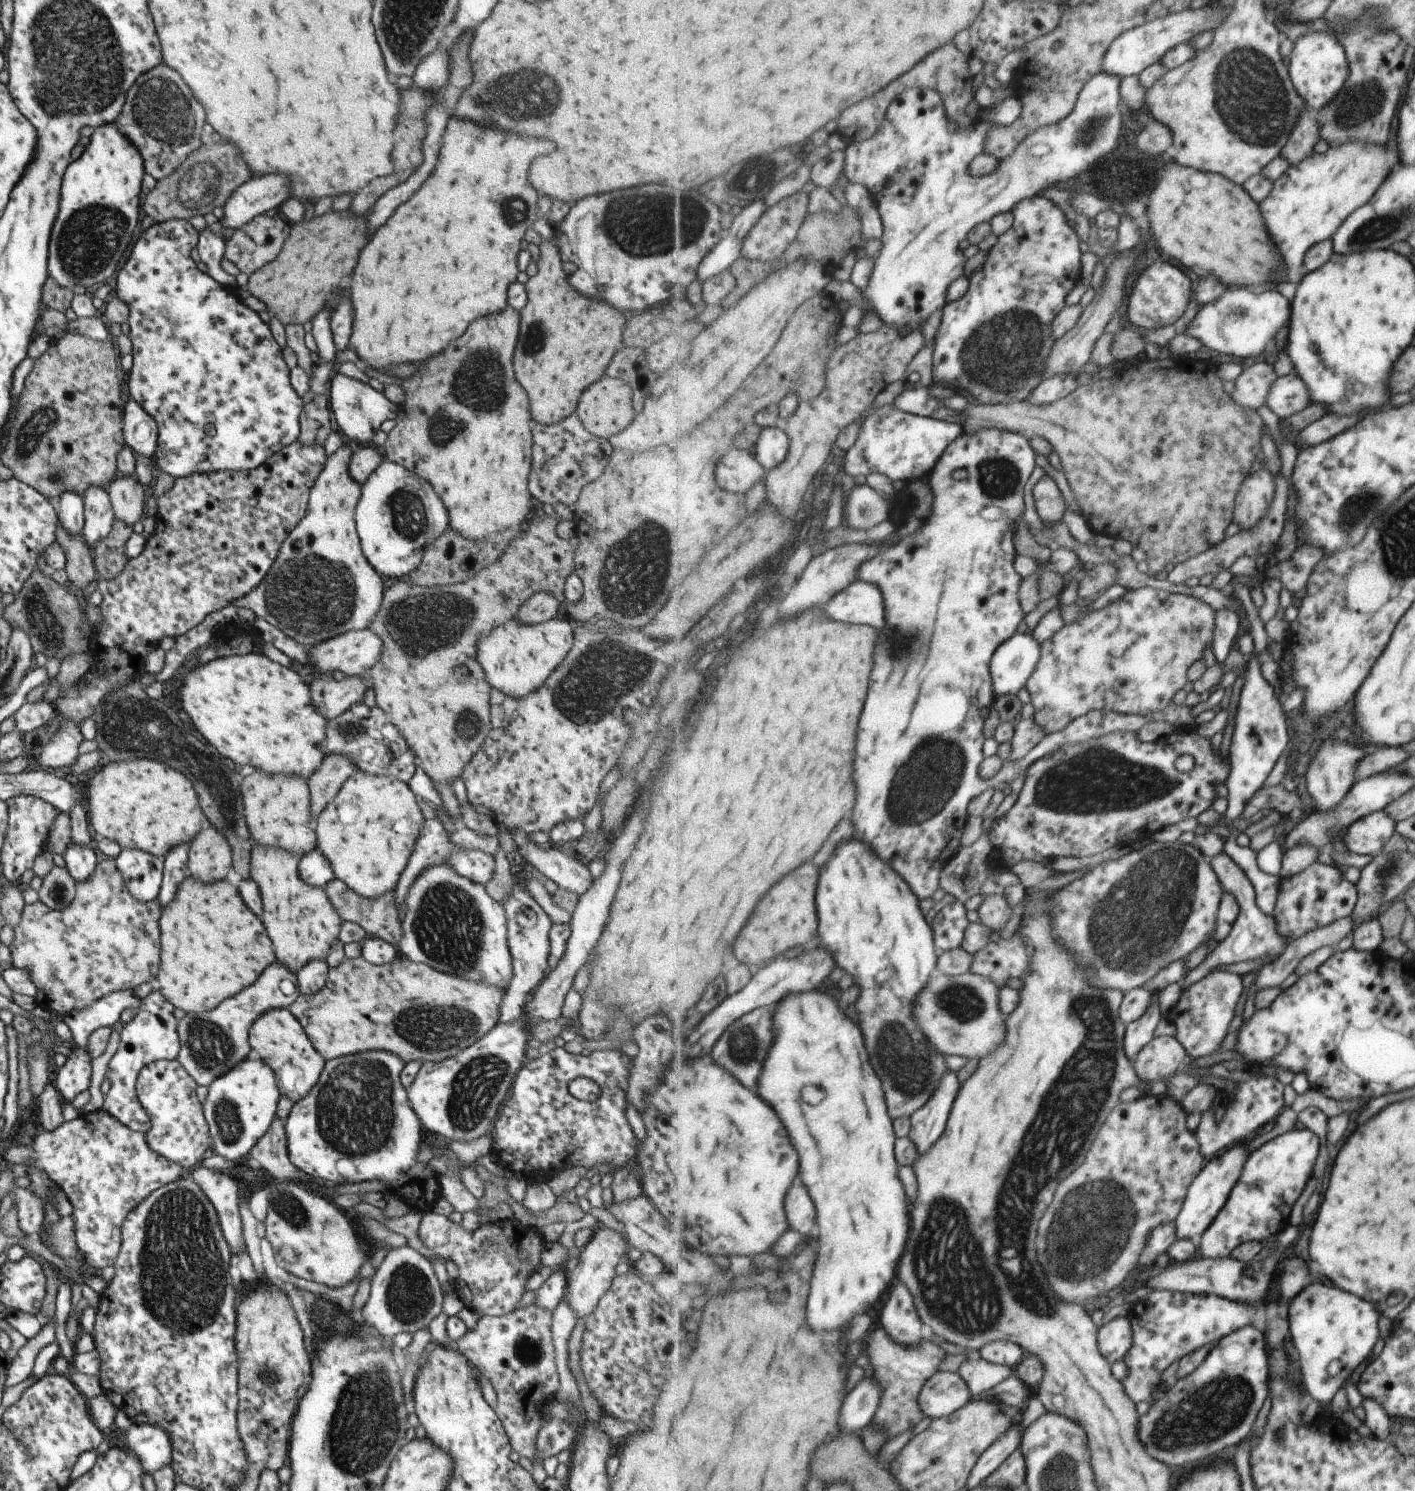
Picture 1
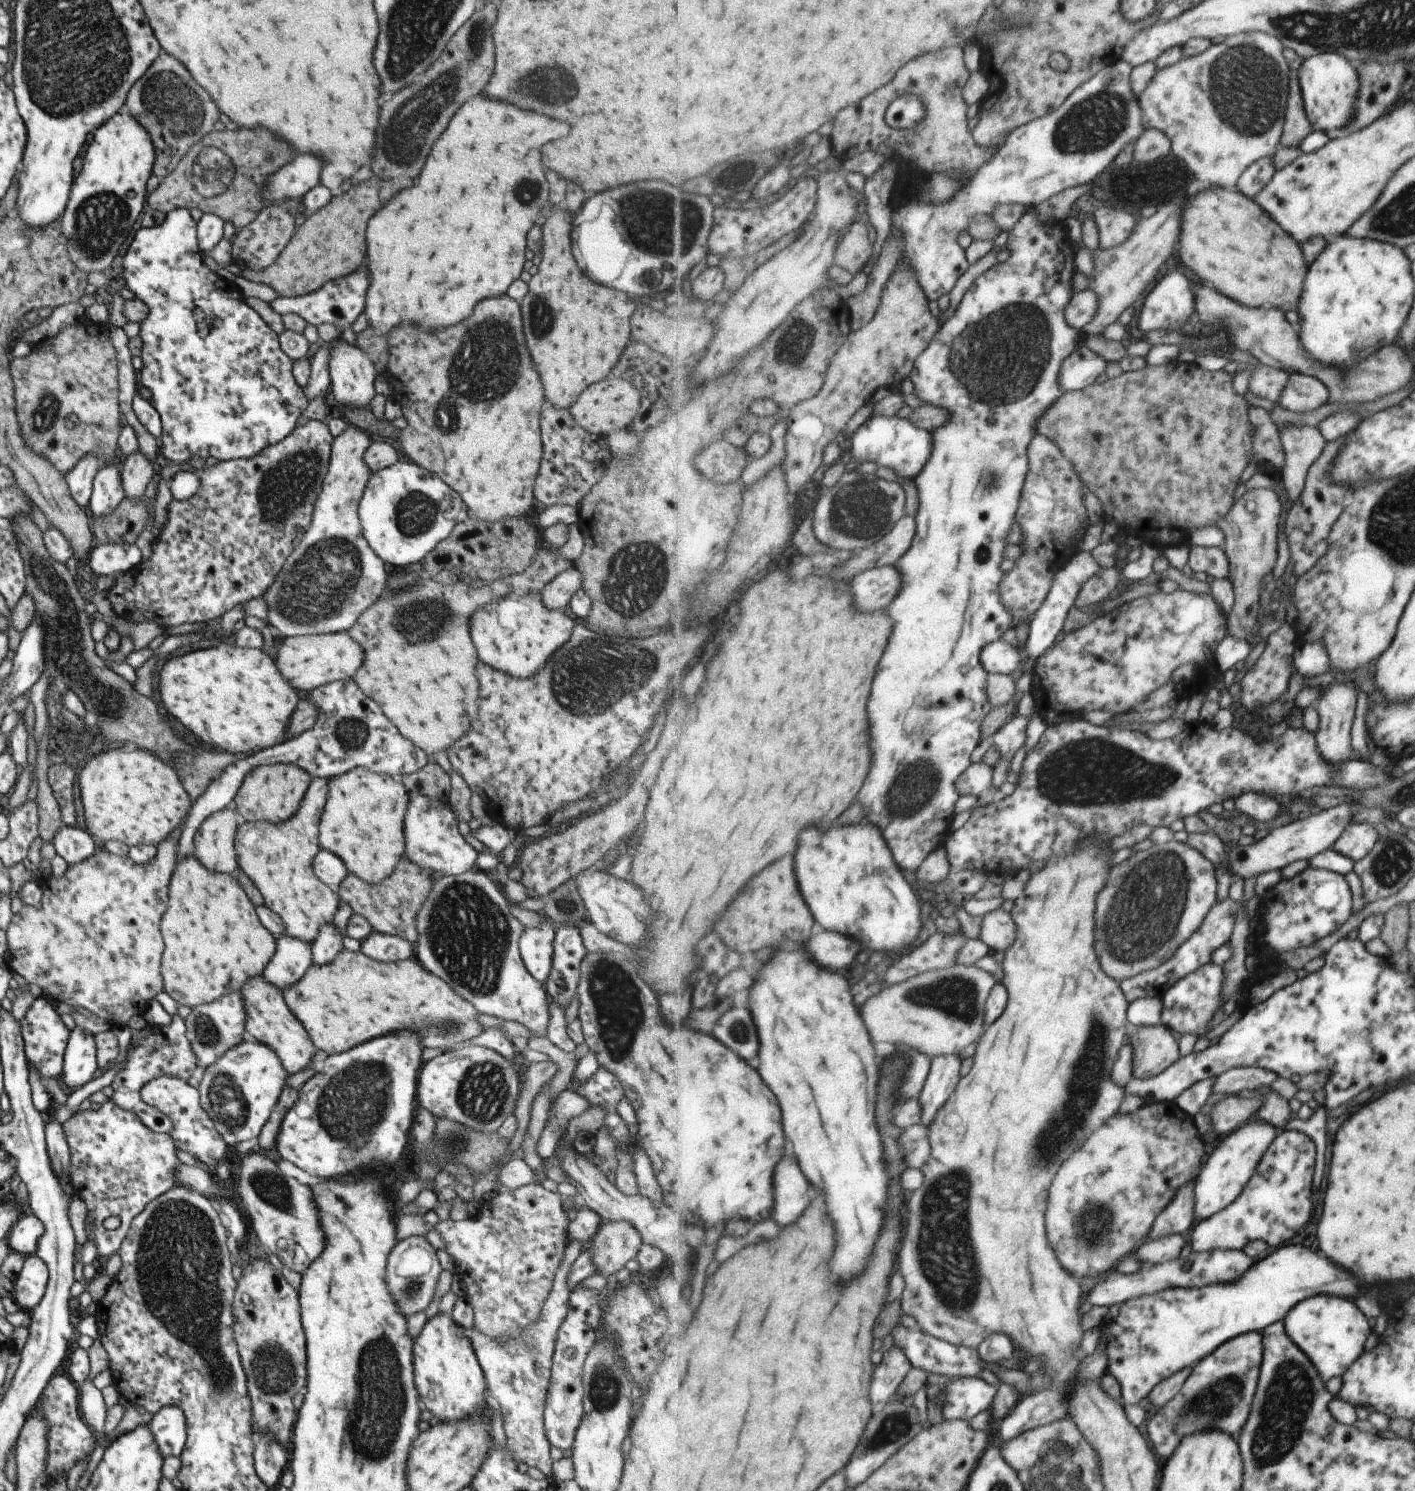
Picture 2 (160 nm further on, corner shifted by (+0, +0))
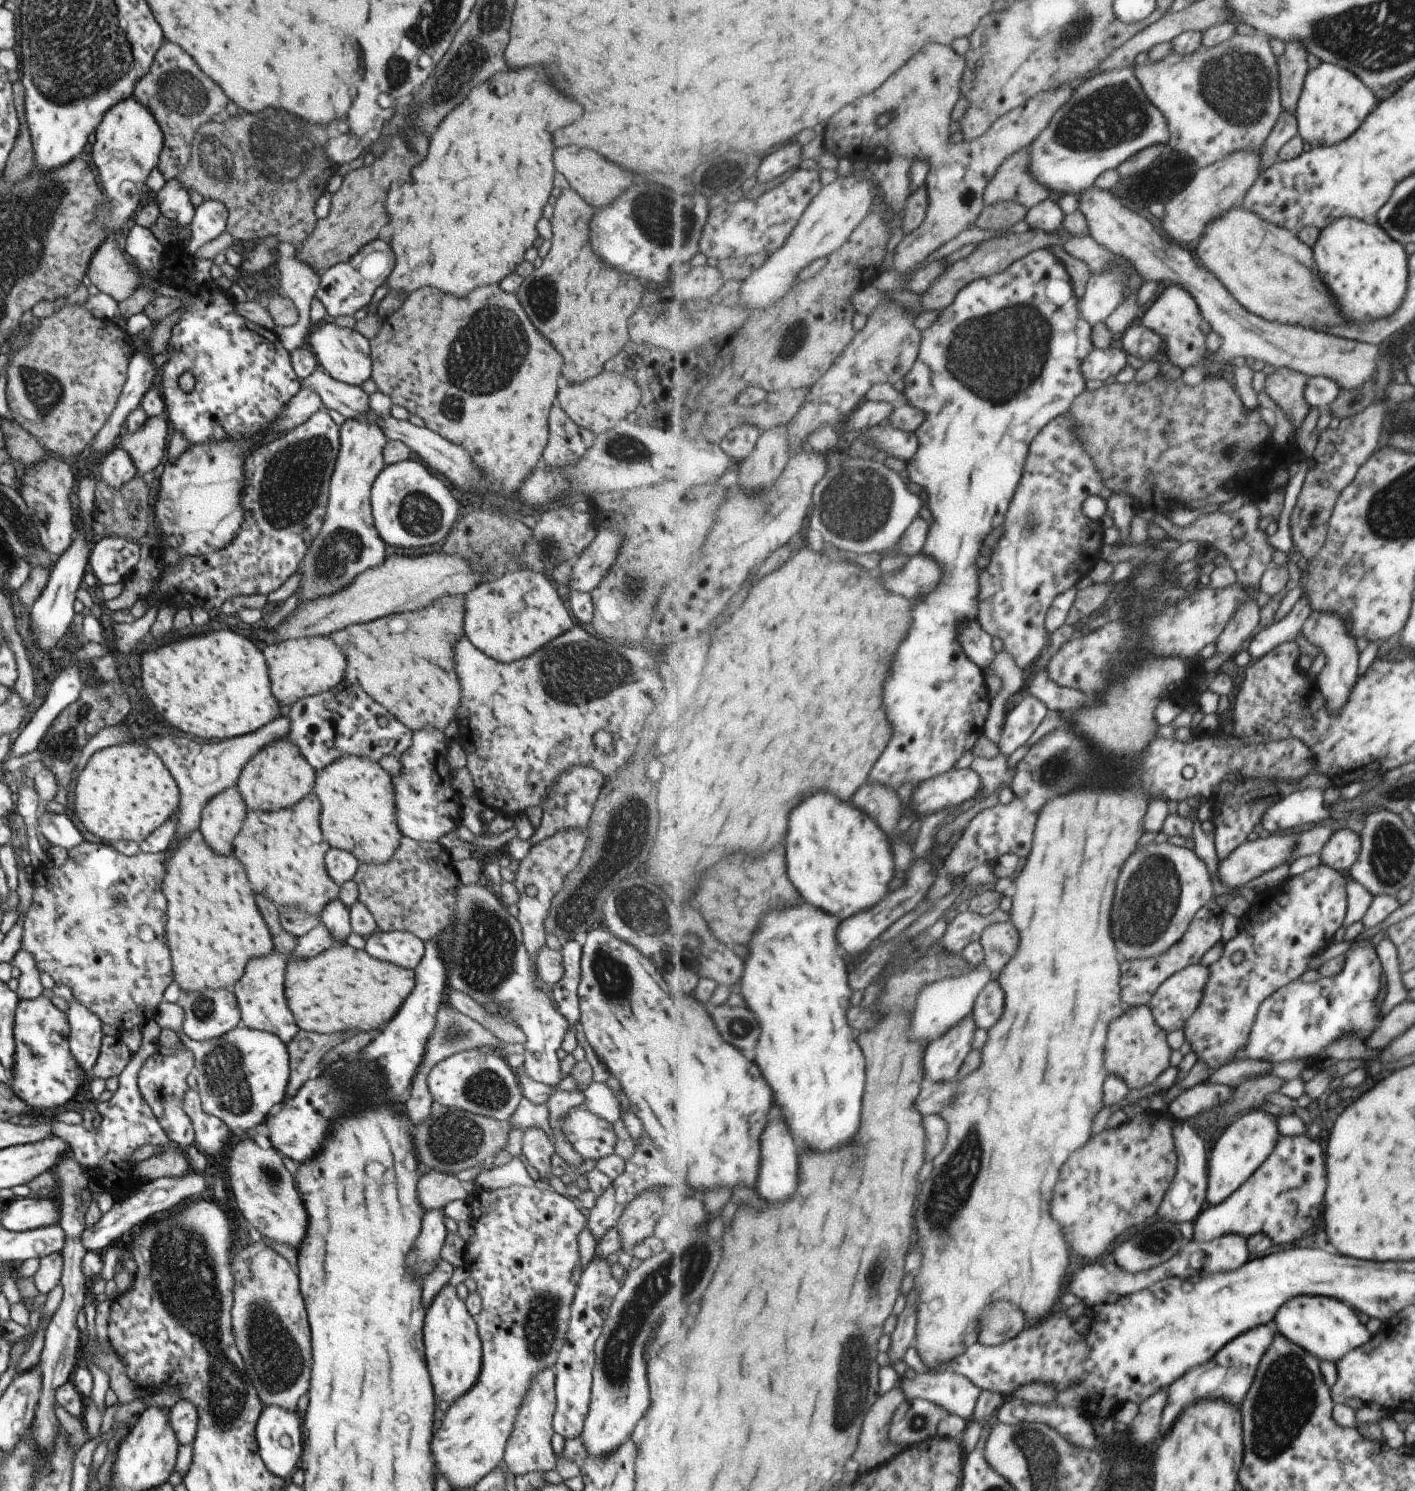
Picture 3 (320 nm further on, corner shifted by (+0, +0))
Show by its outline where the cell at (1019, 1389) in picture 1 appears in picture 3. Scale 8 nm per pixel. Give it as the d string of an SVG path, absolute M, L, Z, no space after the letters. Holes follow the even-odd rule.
M951 1370L943 1373L916 1374L912 1379L902 1376L896 1386L902 1389L907 1399L925 1399L939 1403L947 1412L960 1416L966 1422L974 1420L976 1404L982 1390L966 1374L956 1373Z

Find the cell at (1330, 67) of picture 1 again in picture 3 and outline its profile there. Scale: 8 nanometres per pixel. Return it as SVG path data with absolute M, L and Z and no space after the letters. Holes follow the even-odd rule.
M1323 63L1307 75L1296 110L1298 133L1311 147L1332 147L1345 141L1360 128L1375 96L1352 73L1333 63Z

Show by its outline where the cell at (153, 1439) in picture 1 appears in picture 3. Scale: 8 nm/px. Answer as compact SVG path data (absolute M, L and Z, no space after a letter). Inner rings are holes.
M179 1399L169 1408L169 1422L181 1445L193 1442L198 1416L189 1399Z

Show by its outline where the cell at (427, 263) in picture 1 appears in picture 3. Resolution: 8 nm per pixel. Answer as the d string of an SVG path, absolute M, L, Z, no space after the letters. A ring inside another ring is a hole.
M543 66L505 70L505 72L493 74L489 80L485 80L485 82L477 84L475 88L471 88L471 92L465 96L465 100L459 106L455 106L445 118L442 118L435 130L430 134L429 152L427 152L425 160L419 166L411 168L411 180L409 182L392 180L388 188L384 205L387 214L389 214L389 222L393 226L393 234L389 238L389 246L391 246L393 254L395 254L393 272L385 280L389 284L389 288L391 290L403 290L405 294L411 294L417 288L433 286L433 288L437 288L441 292L463 296L475 286L495 284L506 274L513 273L517 263L523 260L525 250L532 246L533 240L537 238L535 224L537 224L537 220L539 220L539 216L543 212L543 206L547 204L549 192L551 192L551 174L553 174L551 134L553 134L553 130L565 126L565 124L571 124L579 116L581 116L581 106L573 98L567 98L567 96L563 96L561 92L557 92L553 88L553 84L549 82L549 76L547 76Z

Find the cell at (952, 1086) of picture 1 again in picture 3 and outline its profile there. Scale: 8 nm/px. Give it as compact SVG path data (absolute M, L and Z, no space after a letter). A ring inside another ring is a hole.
M969 1015L929 1046L925 1066L931 1080L947 1081L949 1084L957 1078L962 1064L974 1049L972 1044L978 1030L976 1018Z

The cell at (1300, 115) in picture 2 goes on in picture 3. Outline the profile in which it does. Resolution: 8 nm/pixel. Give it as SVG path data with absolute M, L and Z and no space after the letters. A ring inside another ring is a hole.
M1287 41L1284 53L1277 57L1284 111L1296 114L1298 102L1309 74L1308 53L1308 50L1299 41Z

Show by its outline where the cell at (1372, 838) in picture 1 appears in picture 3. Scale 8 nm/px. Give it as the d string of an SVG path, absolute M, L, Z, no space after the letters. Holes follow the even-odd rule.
M1338 829L1332 834L1332 838L1324 846L1321 852L1323 864L1345 873L1351 868L1353 862L1360 854L1359 834L1348 829Z

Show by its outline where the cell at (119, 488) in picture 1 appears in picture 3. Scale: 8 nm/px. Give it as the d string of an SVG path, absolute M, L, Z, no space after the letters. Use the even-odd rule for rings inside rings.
M162 415L146 417L145 422L134 431L123 430L119 444L127 451L136 468L136 475L151 472L161 462L165 452L167 424Z

